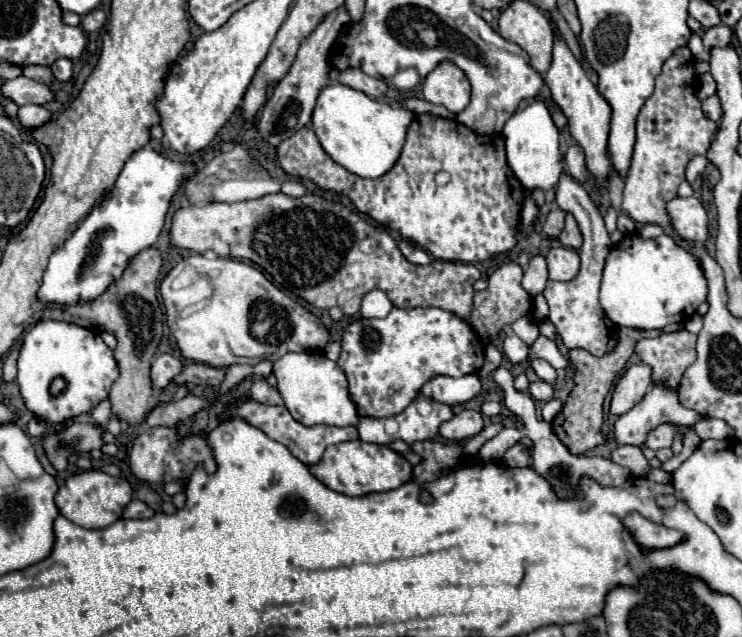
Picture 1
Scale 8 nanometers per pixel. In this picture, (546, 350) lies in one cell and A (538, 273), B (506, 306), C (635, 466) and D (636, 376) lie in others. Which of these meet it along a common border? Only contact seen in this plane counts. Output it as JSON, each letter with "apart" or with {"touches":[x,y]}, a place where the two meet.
{"A":"apart","B":"apart","C":"apart","D":"apart"}

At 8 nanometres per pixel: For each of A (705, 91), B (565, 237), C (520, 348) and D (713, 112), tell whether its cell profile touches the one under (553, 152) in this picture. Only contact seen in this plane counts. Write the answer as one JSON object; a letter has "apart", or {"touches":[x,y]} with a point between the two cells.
{"A":"apart","B":"apart","C":"apart","D":"apart"}

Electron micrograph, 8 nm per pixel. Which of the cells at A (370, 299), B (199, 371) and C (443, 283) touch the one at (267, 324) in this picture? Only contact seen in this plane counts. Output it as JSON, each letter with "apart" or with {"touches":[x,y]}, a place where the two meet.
{"A":"apart","B":{"touches":[207,364]},"C":{"touches":[229,257]}}

